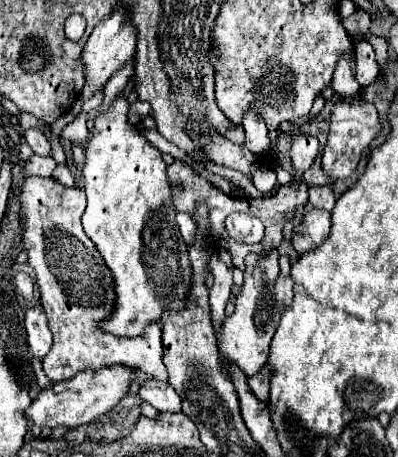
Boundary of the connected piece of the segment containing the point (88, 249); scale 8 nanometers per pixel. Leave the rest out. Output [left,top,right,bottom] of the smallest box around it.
[21,177,167,383]

